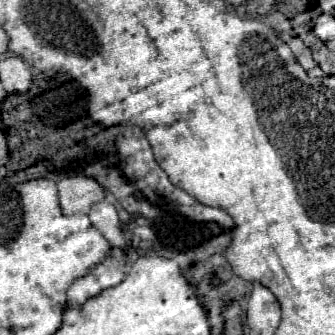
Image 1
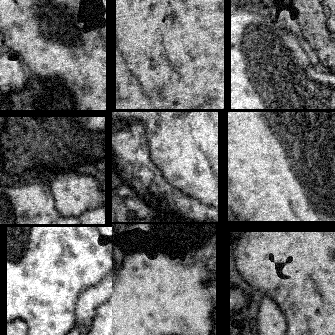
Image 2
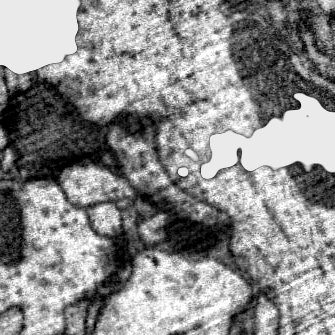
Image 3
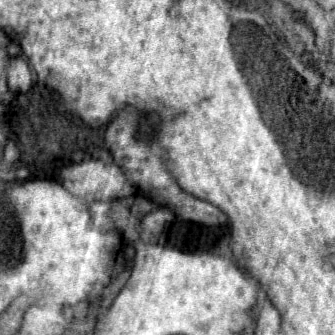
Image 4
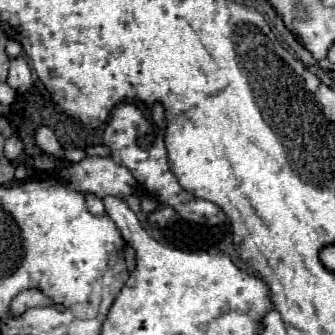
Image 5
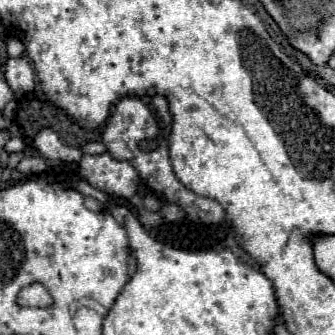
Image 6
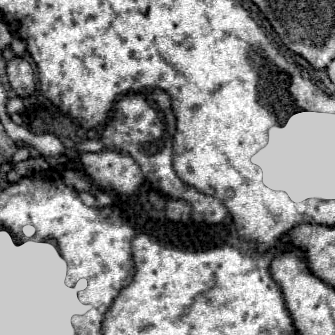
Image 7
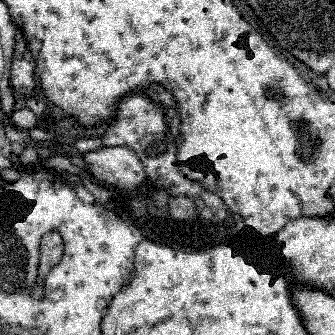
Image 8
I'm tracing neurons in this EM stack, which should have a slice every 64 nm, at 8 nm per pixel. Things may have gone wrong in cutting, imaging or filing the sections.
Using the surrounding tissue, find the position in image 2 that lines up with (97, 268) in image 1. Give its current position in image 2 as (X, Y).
(104, 271)

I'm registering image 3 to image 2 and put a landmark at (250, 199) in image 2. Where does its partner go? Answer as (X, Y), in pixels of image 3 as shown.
(246, 202)

